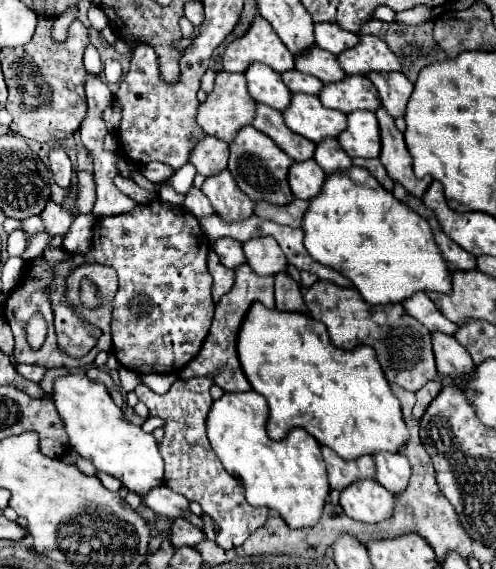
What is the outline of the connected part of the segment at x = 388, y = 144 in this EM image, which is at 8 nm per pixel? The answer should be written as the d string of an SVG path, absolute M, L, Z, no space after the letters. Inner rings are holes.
M379 108L375 112L379 126L381 126L381 156L379 156L379 160L383 162L387 174L395 182L399 182L415 198L423 198L423 194L429 188L429 184L433 182L433 178L429 178L429 176L425 176L421 180L415 178L413 166L411 166L411 154L407 150L403 134L395 128L393 118L383 110L385 108Z

